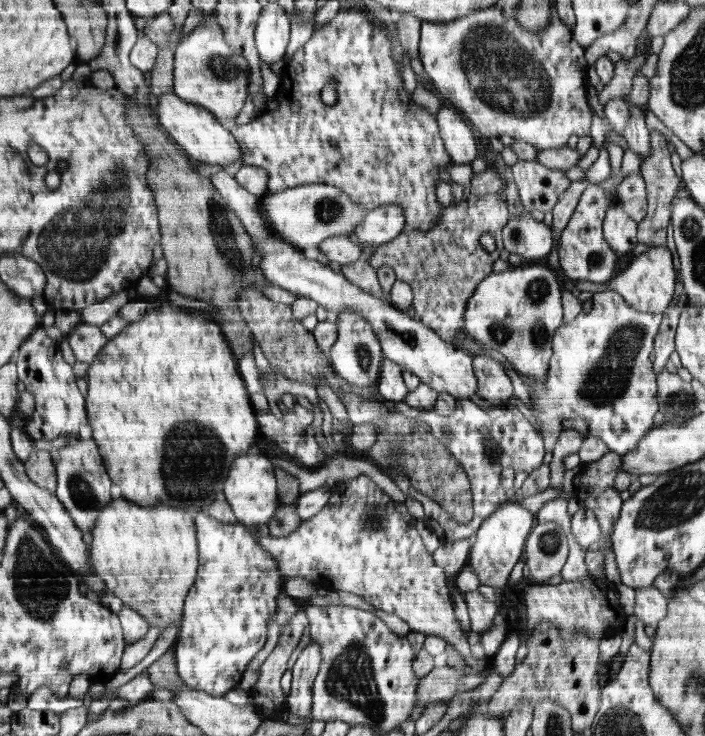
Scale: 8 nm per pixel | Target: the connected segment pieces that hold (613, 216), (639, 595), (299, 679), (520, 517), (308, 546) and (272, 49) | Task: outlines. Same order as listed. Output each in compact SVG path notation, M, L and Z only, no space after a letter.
M619 202L606 210L603 221L603 238L618 257L631 252L637 242L637 223L632 220Z
M654 586L636 589L634 613L645 626L656 629L660 620L666 617L668 604L668 600Z
M312 642L292 668L291 690L286 700L288 712L304 720L313 714L312 686L323 660L319 645Z
M508 500L494 514L483 520L482 526L472 538L467 561L467 565L476 574L480 584L492 587L499 592L506 584L510 584L508 581L510 572L518 562L524 550L524 542L527 542L526 538L531 534L532 528L535 528L534 514L522 508L517 500L516 502Z
M366 474L340 482L334 492L332 504L327 504L310 520L300 522L288 536L256 535L260 545L275 557L283 577L300 577L327 590L344 591L362 597L376 609L400 617L410 625L410 632L426 637L433 635L448 645L454 645L466 660L469 670L483 672L489 660L477 659L470 653L470 646L459 628L459 619L455 616L454 604L450 600L444 568L436 566L432 548L424 544L420 528L416 528L421 520L412 516L412 512L408 511L408 504L396 500L396 496L388 496L388 492L381 489L376 480L372 480L372 476Z
M268 2L260 12L258 30L255 32L259 56L266 64L274 64L284 59L288 42L290 42L290 14L284 12L282 5Z

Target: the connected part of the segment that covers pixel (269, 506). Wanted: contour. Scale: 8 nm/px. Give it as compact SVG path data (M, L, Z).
M250 449L236 456L231 464L230 474L224 483L223 498L231 506L236 515L237 522L251 528L268 526L268 522L274 518L278 508L282 508L282 499L278 497L278 485L274 478L274 466L270 458L254 456Z

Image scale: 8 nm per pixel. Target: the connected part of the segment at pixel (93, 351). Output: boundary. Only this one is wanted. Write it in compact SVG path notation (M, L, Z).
M80 321L66 337L77 361L88 365L95 363L98 353L109 342L100 327L83 321Z

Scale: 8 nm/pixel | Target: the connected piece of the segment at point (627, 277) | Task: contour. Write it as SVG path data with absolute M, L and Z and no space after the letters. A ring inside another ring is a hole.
M667 246L650 247L646 252L633 258L629 266L618 273L618 275L605 283L588 282L588 280L572 280L568 278L563 269L553 270L560 290L568 290L572 295L578 296L581 292L598 293L605 290L614 290L624 297L632 308L645 313L664 313L668 308L674 289L676 289L676 276L674 272L674 262L672 261L672 252Z

